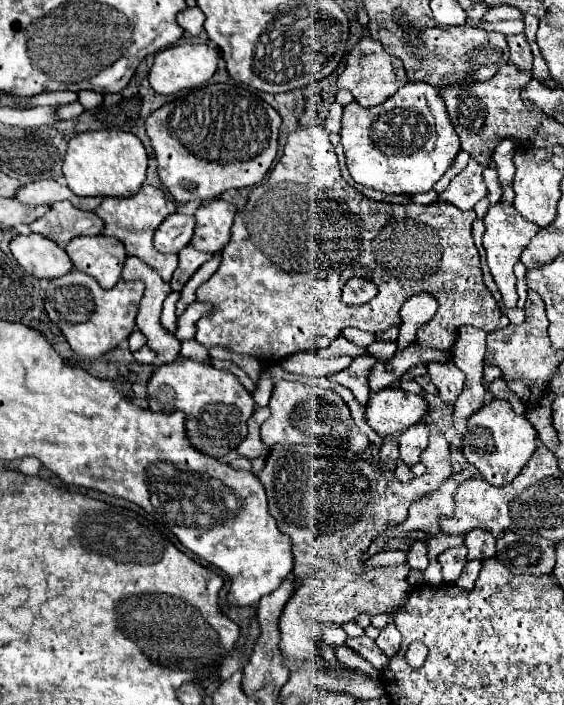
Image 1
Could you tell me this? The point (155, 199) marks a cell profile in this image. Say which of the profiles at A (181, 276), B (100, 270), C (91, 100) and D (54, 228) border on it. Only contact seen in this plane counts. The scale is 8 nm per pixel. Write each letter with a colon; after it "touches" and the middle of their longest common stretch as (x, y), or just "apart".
A: touches (175, 268)
B: touches (118, 240)
C: apart
D: touches (103, 221)

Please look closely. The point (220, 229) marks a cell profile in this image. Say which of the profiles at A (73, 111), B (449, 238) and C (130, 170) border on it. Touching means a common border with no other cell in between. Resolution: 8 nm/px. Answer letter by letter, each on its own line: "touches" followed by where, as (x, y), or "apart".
A: apart
B: touches (230, 231)
C: apart

